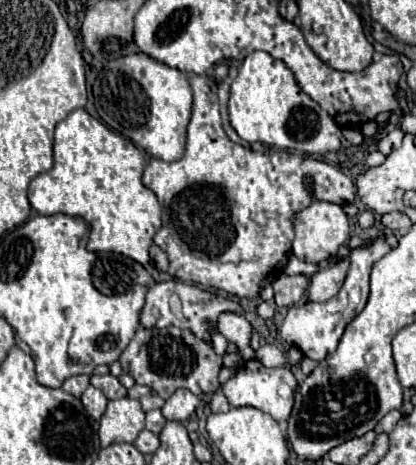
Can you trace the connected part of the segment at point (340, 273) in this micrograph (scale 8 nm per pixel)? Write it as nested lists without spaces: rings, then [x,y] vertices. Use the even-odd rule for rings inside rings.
[[[340,260],[334,266],[326,268],[326,270],[318,270],[312,280],[310,280],[310,288],[308,288],[308,300],[312,302],[326,302],[330,300],[334,294],[338,294],[338,290],[342,288],[342,282],[346,278],[350,262],[348,260]]]

